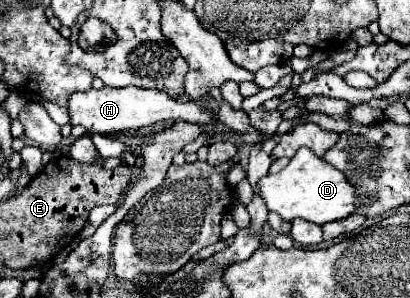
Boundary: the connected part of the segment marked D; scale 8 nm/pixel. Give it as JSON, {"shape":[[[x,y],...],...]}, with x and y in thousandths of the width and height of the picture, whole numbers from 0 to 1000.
{"shape":[[[732,493],[712,540],[683,581],[639,594],[629,628],[659,708],[678,715],[698,742],[737,728],[776,755],[829,742],[839,728],[863,721],[878,668],[868,628],[844,601],[844,587],[805,547],[795,547],[790,534],[771,527],[751,493]]]}

